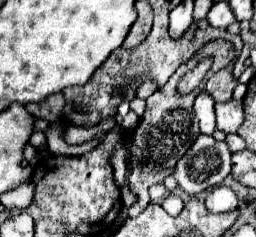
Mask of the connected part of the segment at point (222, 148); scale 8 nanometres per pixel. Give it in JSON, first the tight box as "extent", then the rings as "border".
{"extent":[173,134,231,196],"border":[[[199,134],[189,152],[177,160],[173,168],[173,178],[177,186],[189,194],[197,196],[207,188],[213,188],[231,174],[231,152],[225,142],[215,142],[213,136]]]}

